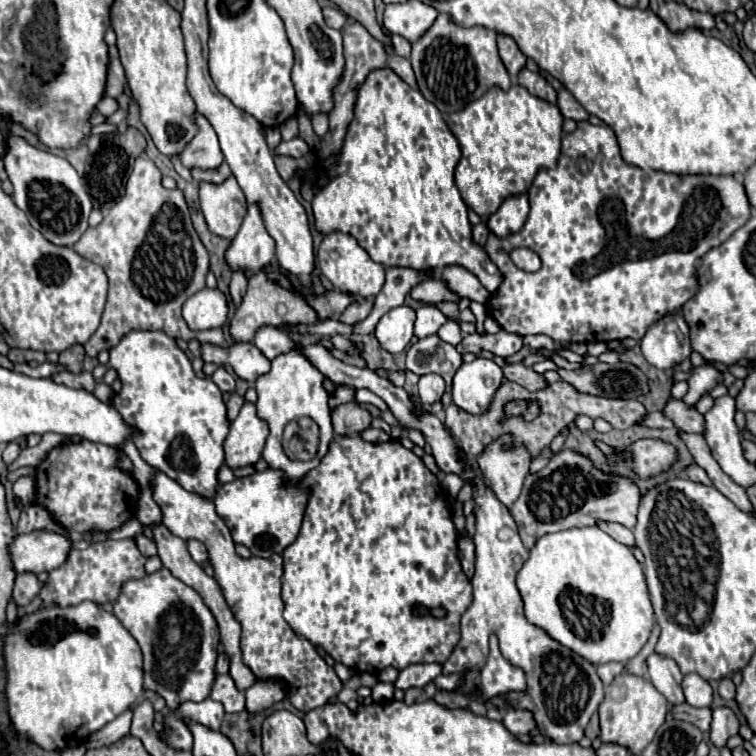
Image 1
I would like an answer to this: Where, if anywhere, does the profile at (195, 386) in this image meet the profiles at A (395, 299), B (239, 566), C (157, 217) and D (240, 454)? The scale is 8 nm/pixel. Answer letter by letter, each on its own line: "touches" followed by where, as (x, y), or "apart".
A: apart
B: touches (183, 486)
C: touches (144, 330)
D: touches (223, 443)

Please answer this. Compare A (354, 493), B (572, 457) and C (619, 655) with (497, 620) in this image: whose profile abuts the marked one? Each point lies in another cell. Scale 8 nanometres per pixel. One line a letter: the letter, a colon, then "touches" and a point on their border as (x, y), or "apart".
A: touches (460, 622)
B: touches (518, 530)
C: touches (543, 628)

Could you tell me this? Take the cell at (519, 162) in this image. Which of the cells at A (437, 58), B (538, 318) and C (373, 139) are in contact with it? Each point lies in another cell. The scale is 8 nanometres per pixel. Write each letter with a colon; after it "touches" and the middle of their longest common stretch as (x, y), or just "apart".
A: touches (481, 96)
B: touches (547, 167)
C: touches (457, 163)

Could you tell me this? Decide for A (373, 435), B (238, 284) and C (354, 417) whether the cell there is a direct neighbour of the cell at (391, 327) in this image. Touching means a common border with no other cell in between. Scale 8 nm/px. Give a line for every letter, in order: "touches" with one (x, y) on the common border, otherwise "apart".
A: apart
B: apart
C: apart

